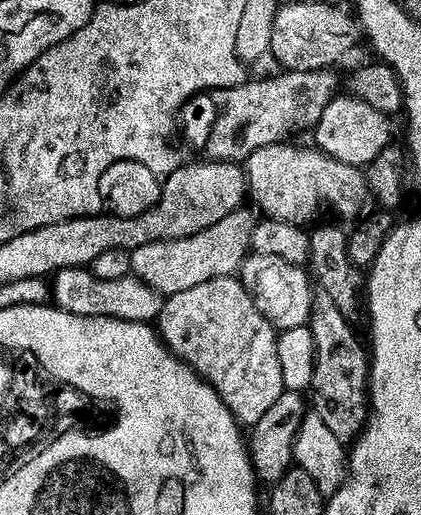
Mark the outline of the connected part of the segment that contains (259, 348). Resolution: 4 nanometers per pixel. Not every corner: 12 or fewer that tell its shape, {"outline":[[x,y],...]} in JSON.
{"outline":[[240,278],[168,296],[177,349],[252,429],[286,391]]}

